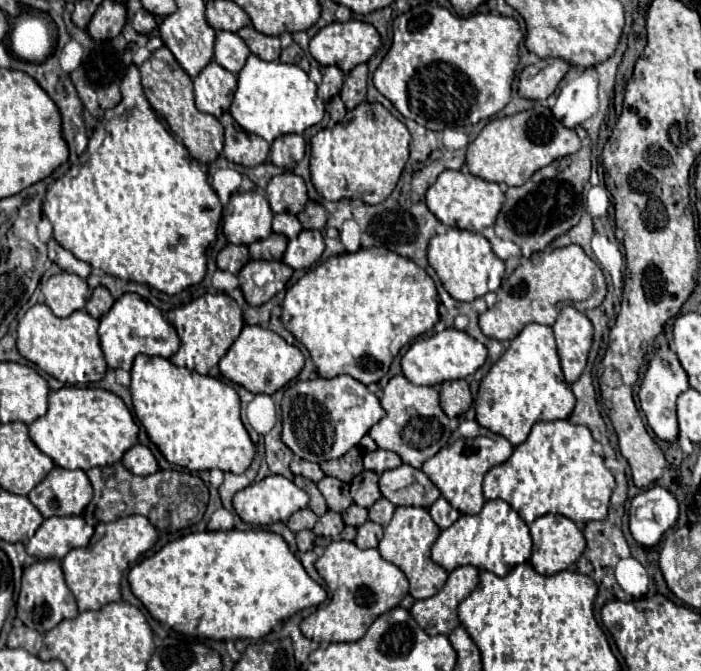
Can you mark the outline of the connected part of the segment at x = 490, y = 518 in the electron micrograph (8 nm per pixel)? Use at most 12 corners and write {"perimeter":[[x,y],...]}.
{"perimeter":[[502,499],[440,533],[432,561],[504,577],[532,537]]}

